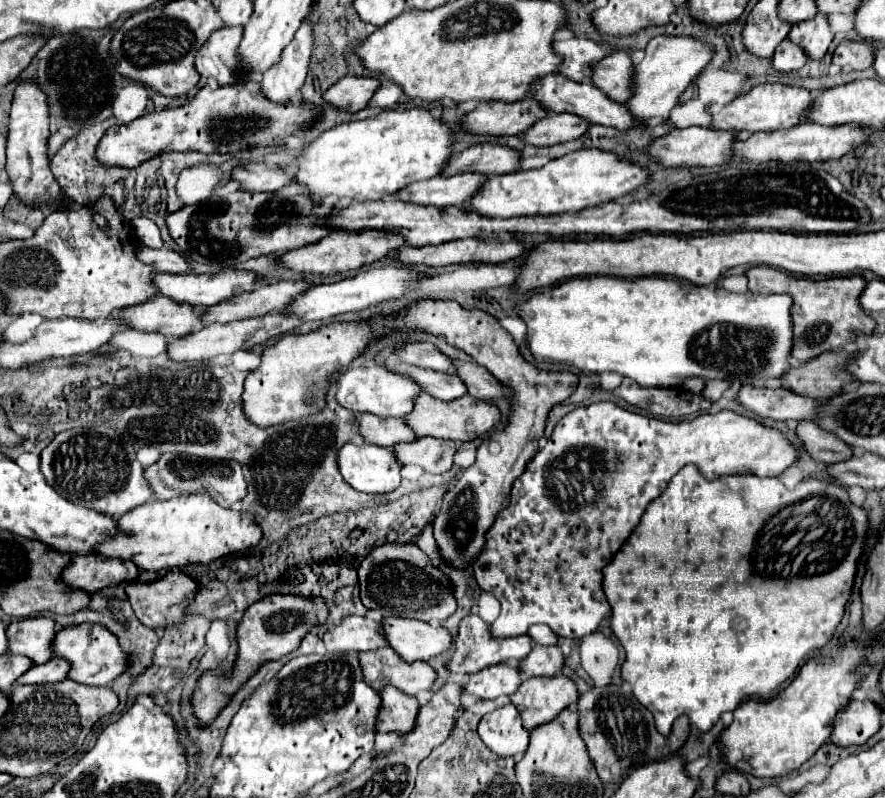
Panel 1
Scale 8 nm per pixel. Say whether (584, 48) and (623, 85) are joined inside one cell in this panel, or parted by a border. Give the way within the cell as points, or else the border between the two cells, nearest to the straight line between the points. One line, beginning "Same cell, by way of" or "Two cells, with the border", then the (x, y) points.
Two cells, with the border (590, 82), (594, 66), (599, 61), (604, 60), (605, 57), (616, 52), (617, 49)

